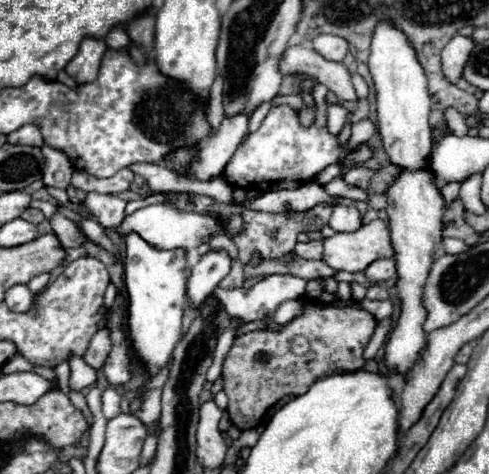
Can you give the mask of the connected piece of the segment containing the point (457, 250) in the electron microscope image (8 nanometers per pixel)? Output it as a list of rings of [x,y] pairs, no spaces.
[[[444,238],[444,250],[448,254],[462,254],[462,252],[470,250],[470,246],[458,238]]]

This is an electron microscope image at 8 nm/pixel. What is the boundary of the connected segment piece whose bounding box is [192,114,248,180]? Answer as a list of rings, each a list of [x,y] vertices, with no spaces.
[[[240,114],[224,118],[220,130],[198,144],[198,160],[192,162],[192,176],[198,180],[212,180],[222,174],[226,162],[234,156],[248,128],[248,116]]]

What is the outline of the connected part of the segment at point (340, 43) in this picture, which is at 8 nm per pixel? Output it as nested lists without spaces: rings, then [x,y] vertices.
[[[334,34],[316,36],[312,42],[314,42],[314,50],[316,50],[318,54],[322,54],[326,60],[342,62],[344,56],[348,54],[348,42],[346,42],[344,38],[334,36]]]

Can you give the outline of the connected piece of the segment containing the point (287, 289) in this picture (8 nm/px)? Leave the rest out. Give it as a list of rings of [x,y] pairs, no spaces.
[[[290,274],[266,276],[248,292],[244,288],[224,290],[220,286],[214,288],[212,292],[212,296],[222,302],[224,310],[232,318],[240,318],[242,322],[266,318],[276,310],[278,304],[292,298],[302,298],[304,294],[306,294],[306,280]]]

